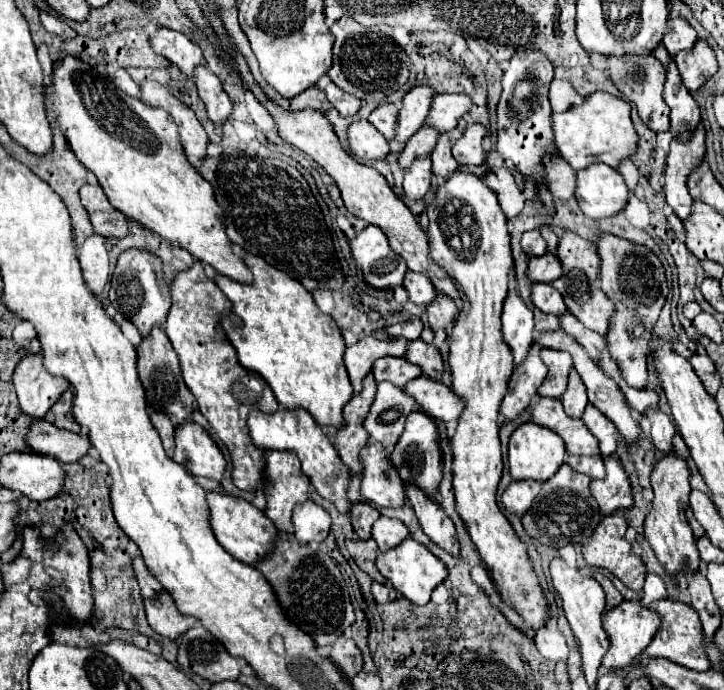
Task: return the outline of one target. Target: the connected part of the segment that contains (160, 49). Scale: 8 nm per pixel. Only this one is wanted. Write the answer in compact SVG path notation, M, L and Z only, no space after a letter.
M157 27L157 31L151 35L151 45L155 53L165 57L169 63L175 63L187 77L193 75L197 65L205 65L201 49L179 31Z

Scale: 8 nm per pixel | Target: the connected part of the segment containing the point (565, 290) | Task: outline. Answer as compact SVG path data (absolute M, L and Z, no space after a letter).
M565 271L557 281L551 283L561 295L567 309L591 331L607 335L609 321L615 313L613 301L599 289L597 283L589 281L583 271Z

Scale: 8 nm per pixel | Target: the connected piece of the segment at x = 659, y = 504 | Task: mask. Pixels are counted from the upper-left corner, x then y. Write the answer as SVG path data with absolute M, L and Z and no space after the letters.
M675 449L671 453L667 453L663 459L659 459L659 463L655 463L655 467L651 471L651 487L653 487L655 497L651 501L651 511L645 519L645 537L647 537L647 543L653 547L661 565L675 579L679 579L683 575L685 563L689 563L689 567L697 569L699 561L701 561L699 551L695 547L693 531L685 517L685 509L689 507L689 491L691 491L689 473L691 471L687 467L687 461L681 459Z

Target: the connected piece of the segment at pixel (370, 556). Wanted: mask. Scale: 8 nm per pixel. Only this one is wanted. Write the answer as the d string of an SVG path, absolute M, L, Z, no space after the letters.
M349 539L347 541L347 549L349 549L349 555L353 557L353 561L375 581L379 583L387 583L387 579L377 571L375 567L375 559L377 559L377 543L373 539L367 539L367 541L361 541L361 539Z

